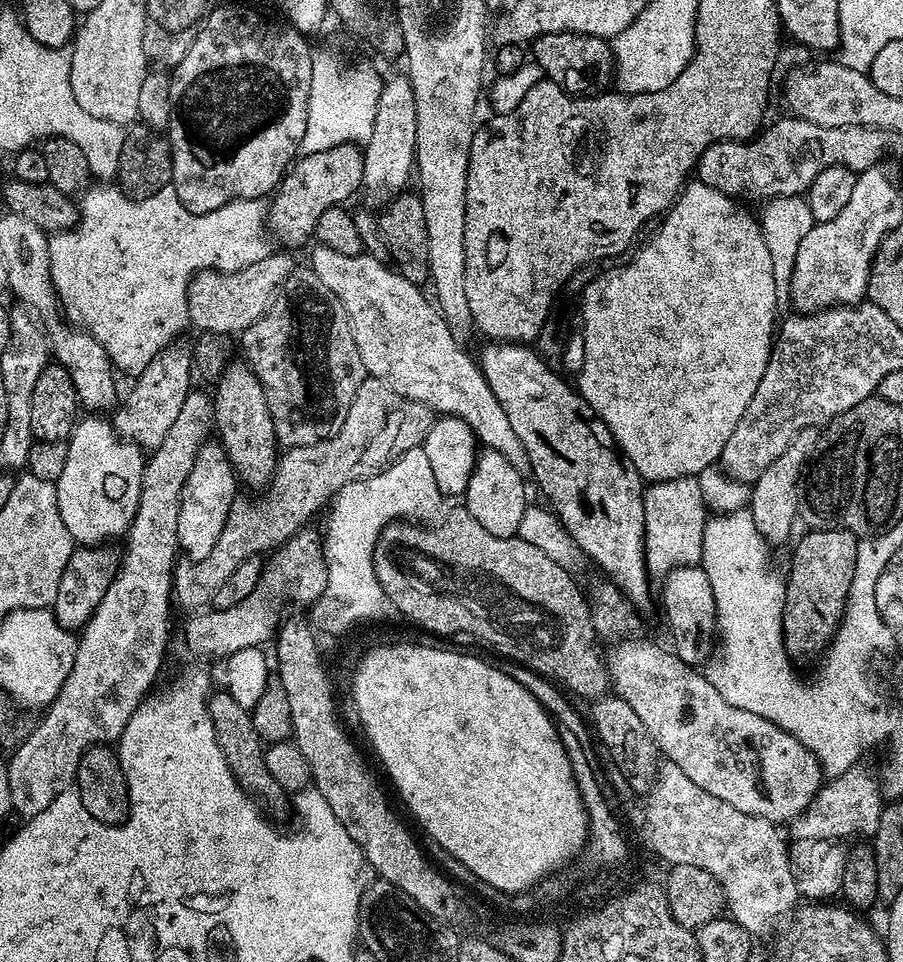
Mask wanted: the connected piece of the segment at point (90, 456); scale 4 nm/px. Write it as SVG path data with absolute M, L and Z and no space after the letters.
M89 415L89 420L81 419L72 430L68 453L66 454L66 467L56 480L56 493L58 494L58 510L62 514L62 522L66 530L72 535L73 541L80 546L100 546L111 536L123 537L131 524L136 507L140 501L140 487L146 456L141 445L121 438L115 427L108 424L99 415Z

